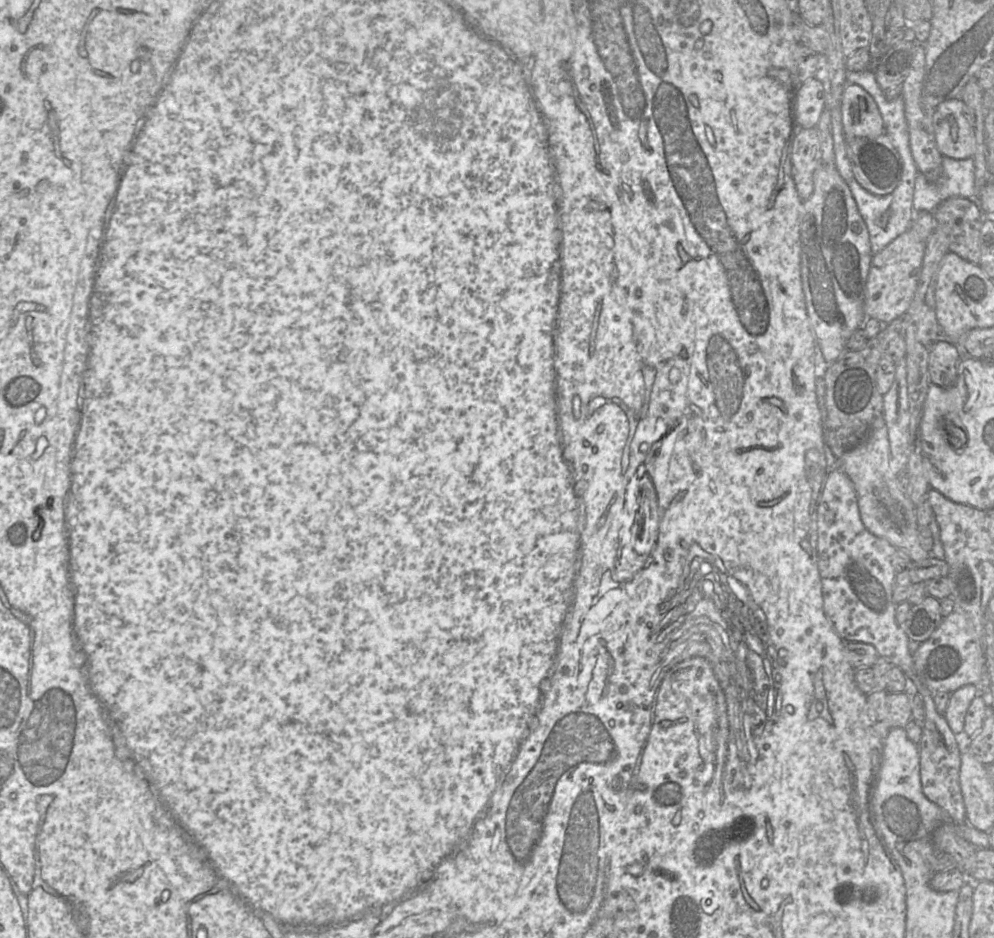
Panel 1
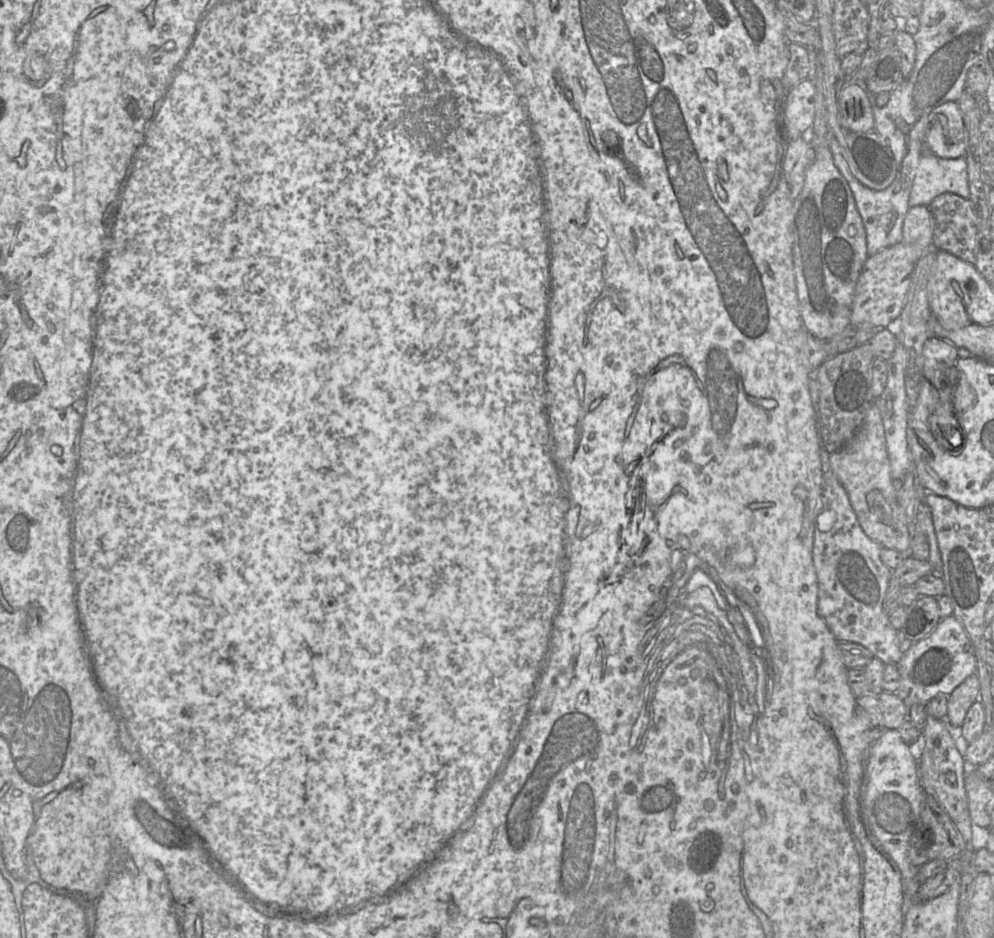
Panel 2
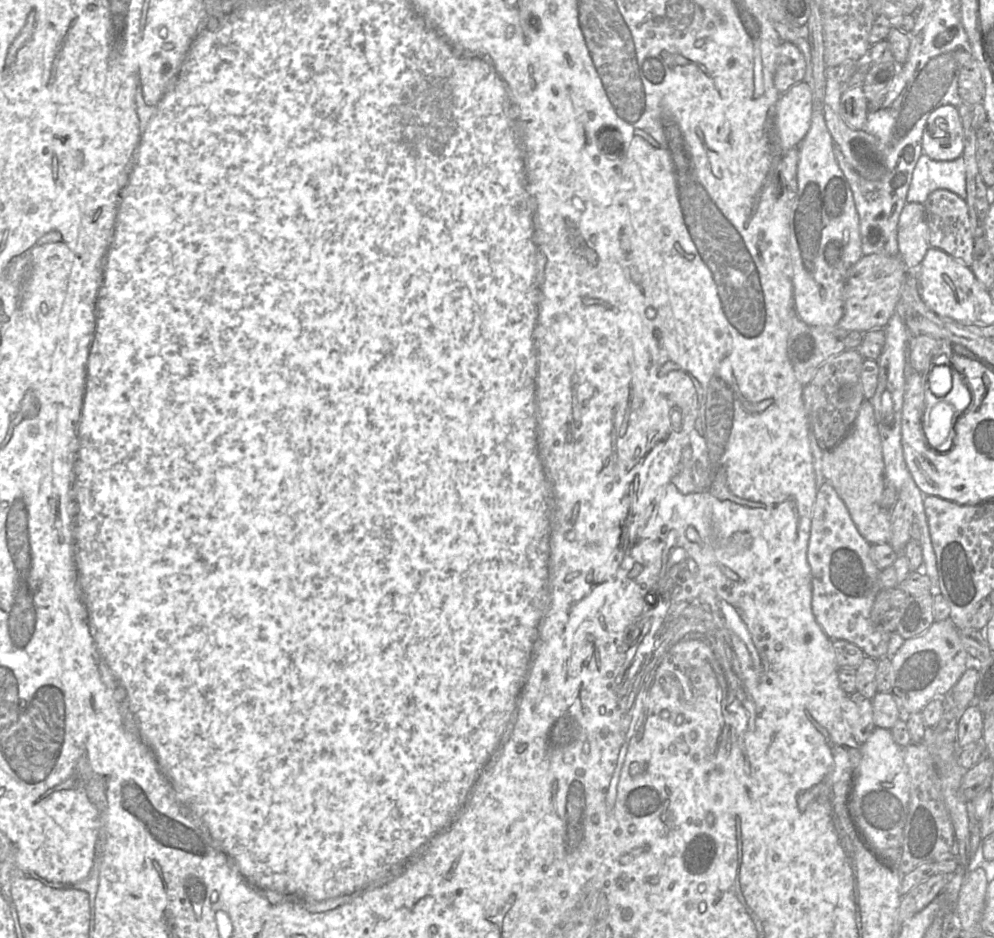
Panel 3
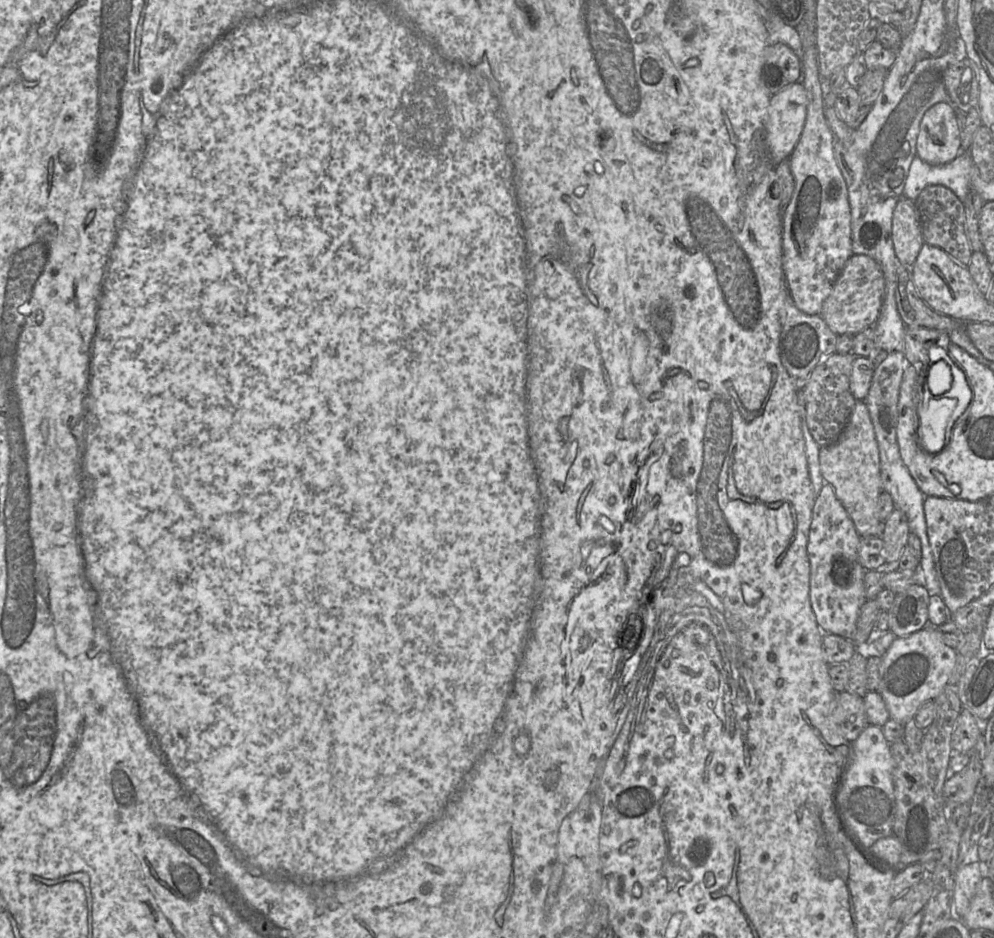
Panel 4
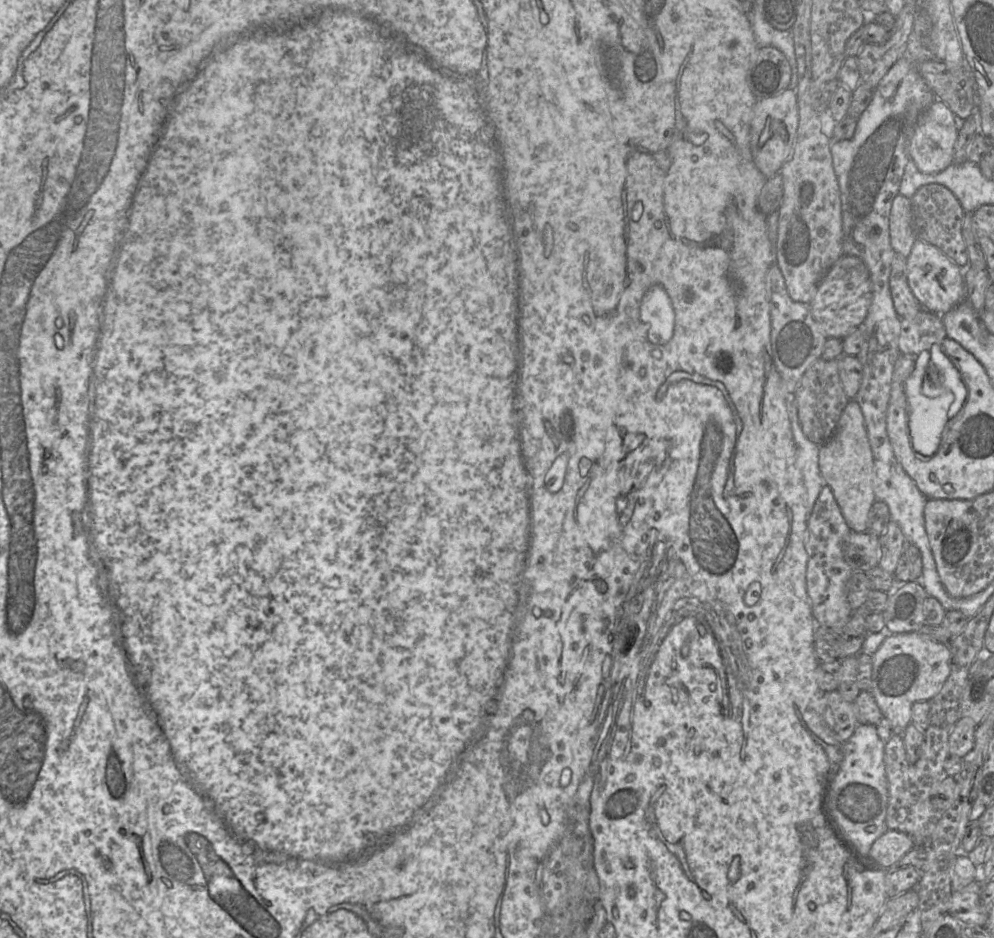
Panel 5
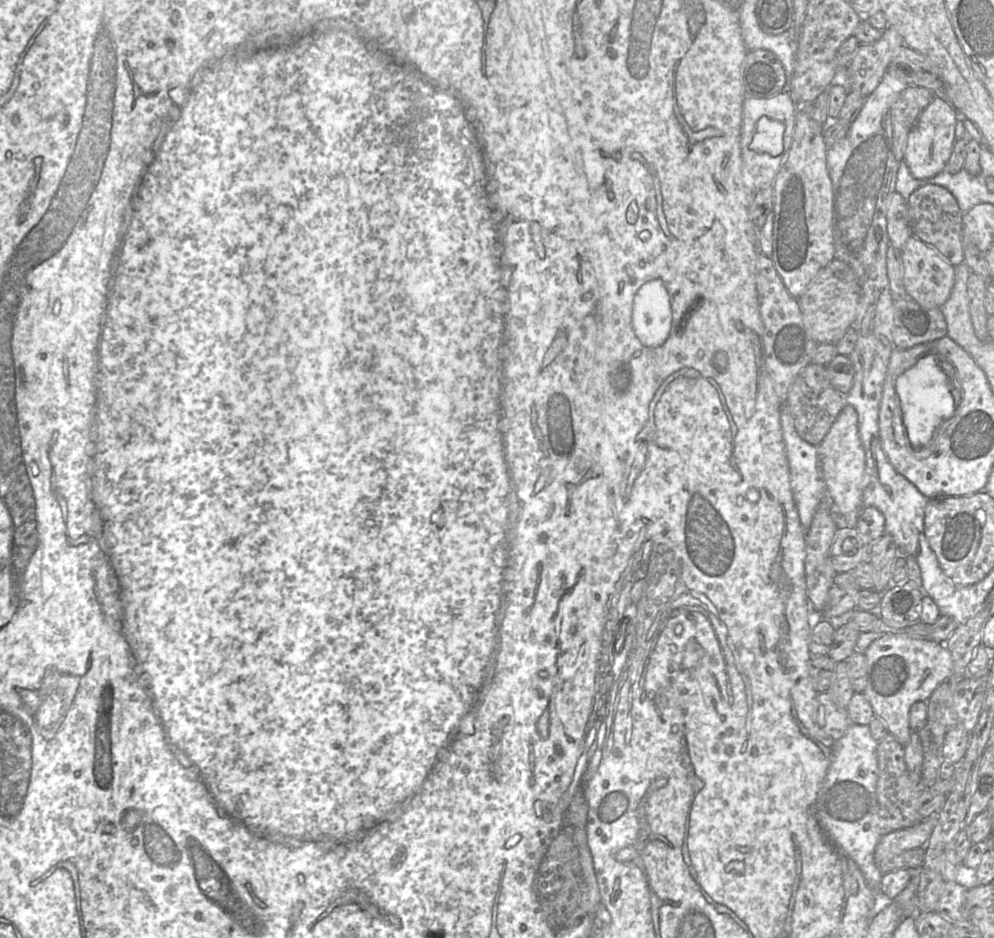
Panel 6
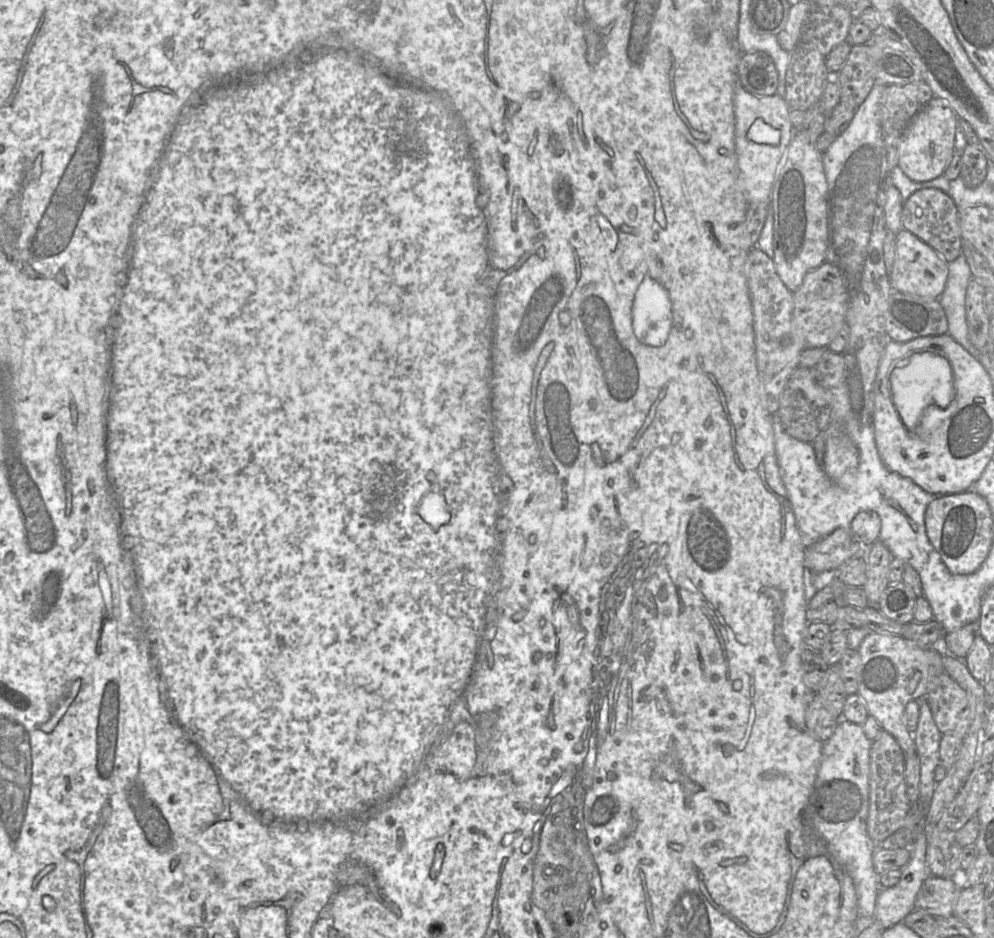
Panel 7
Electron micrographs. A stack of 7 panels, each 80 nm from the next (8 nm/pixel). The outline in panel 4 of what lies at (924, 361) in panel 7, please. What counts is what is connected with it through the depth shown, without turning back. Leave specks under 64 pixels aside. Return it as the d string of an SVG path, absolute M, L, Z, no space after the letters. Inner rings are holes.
M925 370L919 375L919 389L918 442L925 452L937 454L945 445L946 427L956 400L933 396L926 383Z

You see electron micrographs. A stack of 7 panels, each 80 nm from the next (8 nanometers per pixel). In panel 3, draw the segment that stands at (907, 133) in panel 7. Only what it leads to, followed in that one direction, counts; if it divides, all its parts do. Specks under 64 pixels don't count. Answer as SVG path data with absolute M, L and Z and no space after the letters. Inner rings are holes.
M942 105L929 115L922 135L922 149L933 160L950 161L962 156L964 130L957 107Z

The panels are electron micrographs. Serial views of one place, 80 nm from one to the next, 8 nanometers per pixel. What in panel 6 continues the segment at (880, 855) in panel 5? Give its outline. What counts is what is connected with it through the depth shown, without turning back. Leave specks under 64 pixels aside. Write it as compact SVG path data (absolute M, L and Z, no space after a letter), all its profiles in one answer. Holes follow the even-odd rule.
M934 812L912 827L883 835L875 848L875 863L878 865L884 859L891 859L904 851L925 846L937 824L939 814Z

